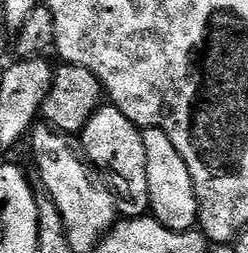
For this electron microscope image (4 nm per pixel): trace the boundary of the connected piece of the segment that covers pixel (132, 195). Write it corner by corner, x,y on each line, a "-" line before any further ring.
103,106
94,112
80,133
86,159
108,177
117,215
122,218
144,216
150,212
148,154
144,154
142,134
143,129
124,118
121,110
113,106

